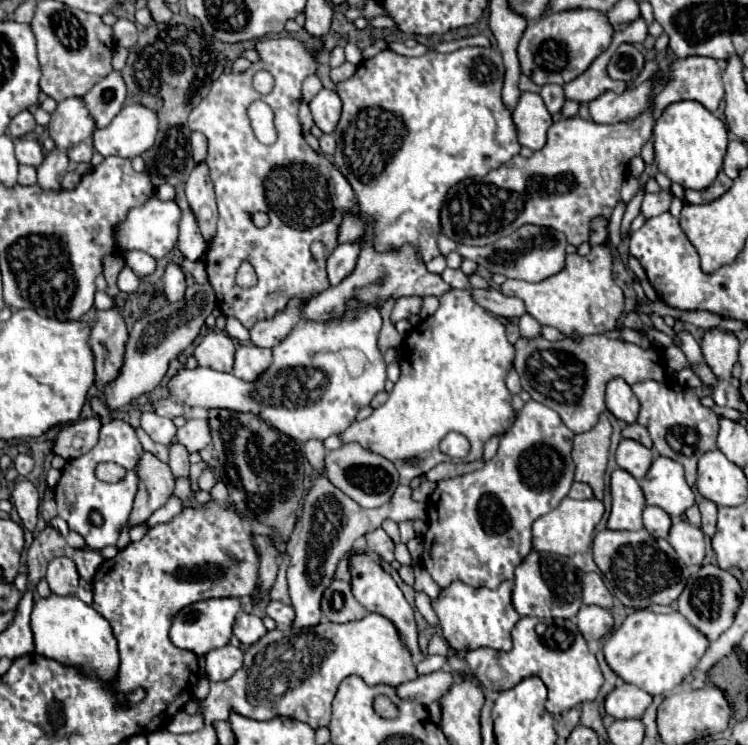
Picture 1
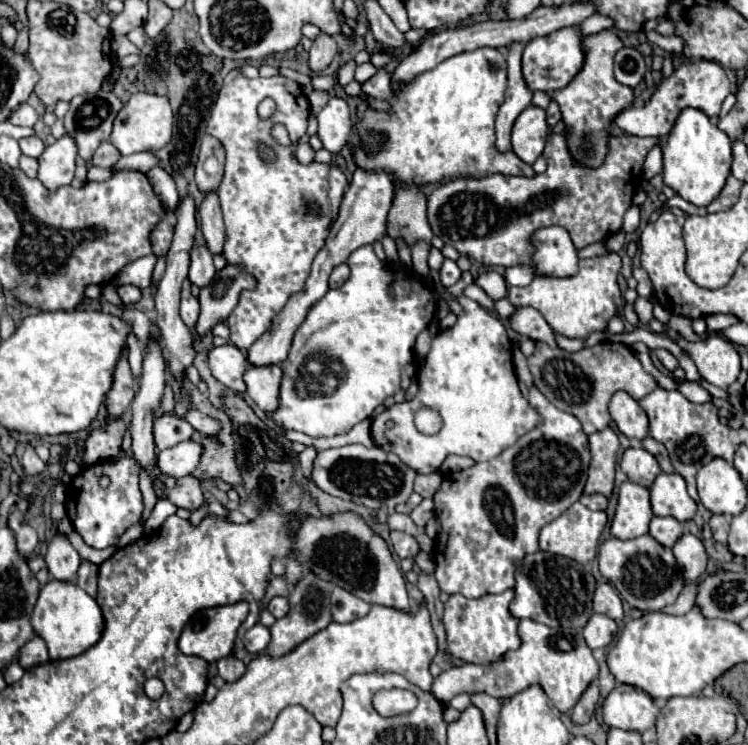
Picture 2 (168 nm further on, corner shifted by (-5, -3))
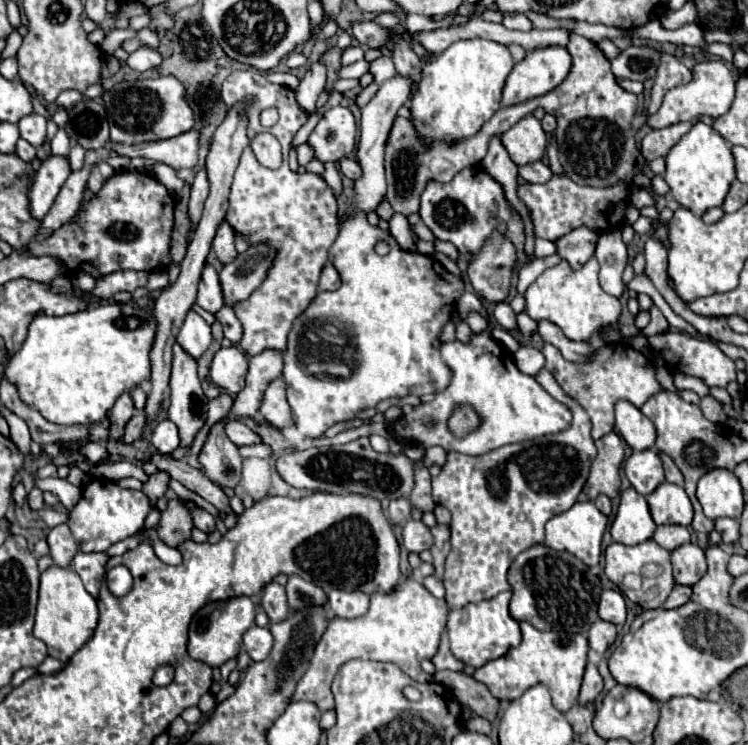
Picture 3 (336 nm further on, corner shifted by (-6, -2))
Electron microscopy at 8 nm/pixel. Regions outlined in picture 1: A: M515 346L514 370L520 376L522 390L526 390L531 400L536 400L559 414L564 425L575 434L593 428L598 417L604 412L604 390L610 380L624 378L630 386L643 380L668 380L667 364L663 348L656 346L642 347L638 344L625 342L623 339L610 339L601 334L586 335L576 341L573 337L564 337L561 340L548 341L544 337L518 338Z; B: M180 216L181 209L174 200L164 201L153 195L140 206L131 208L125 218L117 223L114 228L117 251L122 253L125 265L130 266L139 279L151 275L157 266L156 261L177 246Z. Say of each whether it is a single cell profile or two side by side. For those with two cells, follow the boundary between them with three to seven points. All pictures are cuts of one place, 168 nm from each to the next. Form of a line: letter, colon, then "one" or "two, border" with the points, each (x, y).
A: one
B: two, border (122, 254), (130, 249), (141, 249), (149, 253), (156, 260)

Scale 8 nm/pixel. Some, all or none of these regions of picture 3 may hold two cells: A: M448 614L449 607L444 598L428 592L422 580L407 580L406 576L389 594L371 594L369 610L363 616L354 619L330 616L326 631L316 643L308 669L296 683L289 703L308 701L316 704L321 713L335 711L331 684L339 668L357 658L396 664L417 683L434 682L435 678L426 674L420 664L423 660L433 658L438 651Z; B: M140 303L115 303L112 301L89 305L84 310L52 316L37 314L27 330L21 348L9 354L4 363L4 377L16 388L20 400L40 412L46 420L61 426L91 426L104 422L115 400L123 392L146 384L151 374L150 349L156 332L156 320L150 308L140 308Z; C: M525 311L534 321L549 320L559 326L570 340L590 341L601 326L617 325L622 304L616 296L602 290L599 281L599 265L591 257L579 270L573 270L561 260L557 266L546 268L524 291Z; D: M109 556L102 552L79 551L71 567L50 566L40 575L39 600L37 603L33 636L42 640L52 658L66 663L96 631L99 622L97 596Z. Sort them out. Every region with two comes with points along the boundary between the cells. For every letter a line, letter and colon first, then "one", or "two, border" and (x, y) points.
A: one
B: one
C: one
D: two, border (71, 566), (81, 580), (83, 587), (96, 599)

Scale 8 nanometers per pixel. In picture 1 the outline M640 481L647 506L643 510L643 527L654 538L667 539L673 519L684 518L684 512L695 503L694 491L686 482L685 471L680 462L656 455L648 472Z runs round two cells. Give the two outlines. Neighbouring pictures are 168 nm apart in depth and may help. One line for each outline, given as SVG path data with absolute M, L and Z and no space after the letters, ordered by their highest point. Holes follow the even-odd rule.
M656 455L640 481L647 505L658 506L672 519L684 518L684 512L695 503L694 491L686 482L680 462Z
M647 505L643 510L643 527L654 538L667 539L673 519L662 508Z

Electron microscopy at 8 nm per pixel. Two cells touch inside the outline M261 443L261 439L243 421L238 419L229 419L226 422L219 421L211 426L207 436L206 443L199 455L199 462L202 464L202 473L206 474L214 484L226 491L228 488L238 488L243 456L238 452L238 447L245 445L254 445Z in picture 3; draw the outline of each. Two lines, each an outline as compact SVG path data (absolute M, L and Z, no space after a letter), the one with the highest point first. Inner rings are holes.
M229 419L224 422L226 437L237 444L237 447L261 443L261 439L243 421Z
M224 421L211 426L206 443L199 455L202 473L206 474L214 484L226 491L238 488L243 456L238 452L237 444L226 437Z

